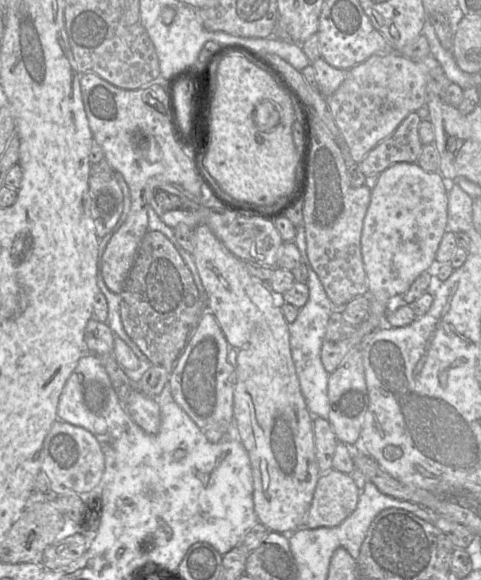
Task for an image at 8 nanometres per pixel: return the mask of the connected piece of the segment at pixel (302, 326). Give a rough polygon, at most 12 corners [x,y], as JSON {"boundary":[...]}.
{"boundary":[[304,225],[293,242],[309,299],[289,324],[290,350],[313,418],[328,420],[321,349],[335,308],[309,262]]}

